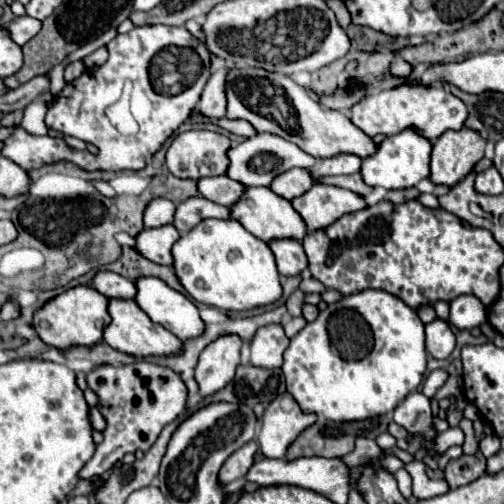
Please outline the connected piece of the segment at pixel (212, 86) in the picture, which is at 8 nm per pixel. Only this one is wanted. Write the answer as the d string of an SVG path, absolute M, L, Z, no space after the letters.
M220 68L214 78L208 80L200 98L200 112L210 118L222 118L226 114L226 98L224 98L224 82L230 68Z

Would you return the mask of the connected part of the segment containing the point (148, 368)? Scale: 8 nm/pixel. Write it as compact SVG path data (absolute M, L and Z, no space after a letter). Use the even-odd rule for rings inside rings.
M136 360L124 366L102 364L100 368L88 374L88 386L100 398L98 408L106 418L106 430L102 432L104 442L96 446L94 456L82 468L80 478L104 474L128 452L146 452L156 442L162 428L186 410L188 402L188 388L180 374L176 374L168 366L160 366L148 360Z

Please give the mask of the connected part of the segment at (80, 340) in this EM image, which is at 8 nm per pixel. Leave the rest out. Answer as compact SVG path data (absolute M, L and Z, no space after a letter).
M74 286L54 296L52 300L48 300L42 308L38 308L34 312L32 328L38 332L42 342L46 342L48 346L60 348L60 350L74 346L74 344L92 346L102 340L102 330L110 322L106 306L108 306L108 298L104 298L92 286Z

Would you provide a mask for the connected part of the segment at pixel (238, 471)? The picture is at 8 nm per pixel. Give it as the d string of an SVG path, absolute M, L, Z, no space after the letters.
M248 442L242 448L238 448L220 468L220 484L228 486L230 482L244 478L244 474L250 470L252 462L254 462L254 454L258 452L258 444L256 442Z

